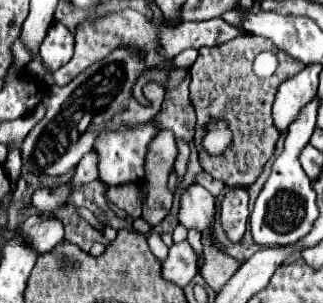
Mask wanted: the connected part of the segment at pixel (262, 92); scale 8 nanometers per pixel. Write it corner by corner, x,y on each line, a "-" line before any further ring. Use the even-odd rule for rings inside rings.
239,36
221,46
201,48
197,62
191,66
191,102
195,106
196,127
193,142
198,151
199,162
205,172
222,181
231,188
249,186
261,174
265,162
273,156
275,144
279,140
279,132
273,126
271,104
277,94
277,88
283,80
295,76
305,66
299,60
293,60
287,52
281,52
271,40
263,36
-
271,50
279,56
279,68
271,78
259,78
253,72
255,54
-
211,118
225,118
229,128
233,130
233,142
229,150
221,156
209,156
201,148
201,140
205,135
205,124

